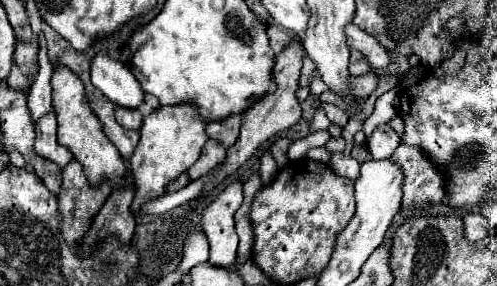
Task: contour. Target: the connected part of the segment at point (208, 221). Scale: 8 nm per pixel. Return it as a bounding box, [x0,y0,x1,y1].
[201,182,243,268]

